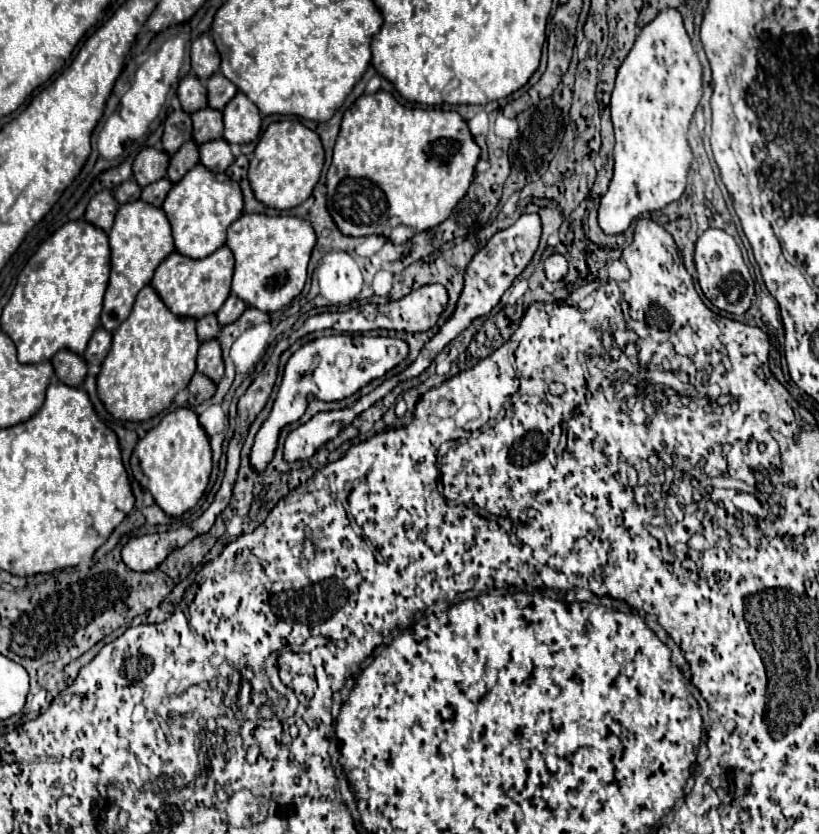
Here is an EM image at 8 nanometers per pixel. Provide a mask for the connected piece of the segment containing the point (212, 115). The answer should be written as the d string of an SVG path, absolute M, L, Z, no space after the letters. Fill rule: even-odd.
M211 107L195 111L193 115L193 139L195 143L205 143L223 137L223 113Z

